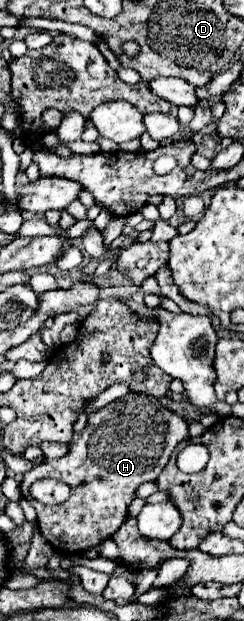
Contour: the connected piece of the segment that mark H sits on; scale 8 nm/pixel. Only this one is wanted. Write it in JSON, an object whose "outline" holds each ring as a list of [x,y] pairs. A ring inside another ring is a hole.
{"outline":[[[126,394],[124,398],[118,398],[114,402],[110,402],[108,406],[100,408],[98,412],[94,412],[92,416],[88,416],[88,424],[80,434],[72,436],[70,442],[70,450],[66,456],[56,458],[56,460],[44,460],[40,464],[36,464],[32,470],[28,470],[24,474],[24,480],[20,484],[22,496],[26,496],[30,500],[30,504],[36,508],[38,514],[38,528],[42,532],[42,536],[46,538],[46,542],[54,548],[56,554],[82,554],[88,548],[98,546],[102,540],[110,538],[120,524],[126,520],[128,516],[128,506],[130,502],[136,498],[136,490],[140,484],[156,480],[158,474],[162,472],[162,468],[168,464],[168,458],[174,450],[174,446],[182,440],[188,440],[188,424],[184,422],[182,416],[178,416],[176,412],[168,410],[166,406],[162,406],[156,398],[148,398],[148,396],[138,396],[138,394]],[[44,478],[54,478],[60,482],[66,482],[70,486],[70,498],[62,504],[54,504],[54,506],[46,506],[40,500],[32,498],[30,488],[34,482],[44,480]]]}

